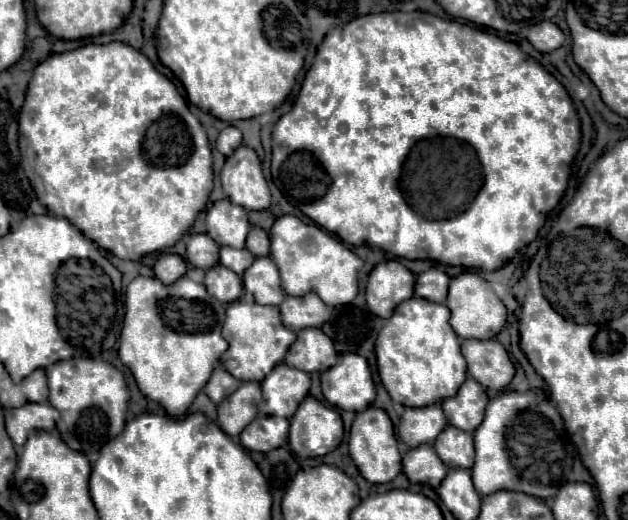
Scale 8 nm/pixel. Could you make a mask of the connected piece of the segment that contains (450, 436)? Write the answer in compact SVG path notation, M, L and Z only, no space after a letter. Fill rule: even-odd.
M447 425L443 433L435 439L435 451L447 467L465 467L469 469L475 459L473 449L473 435L461 429Z

